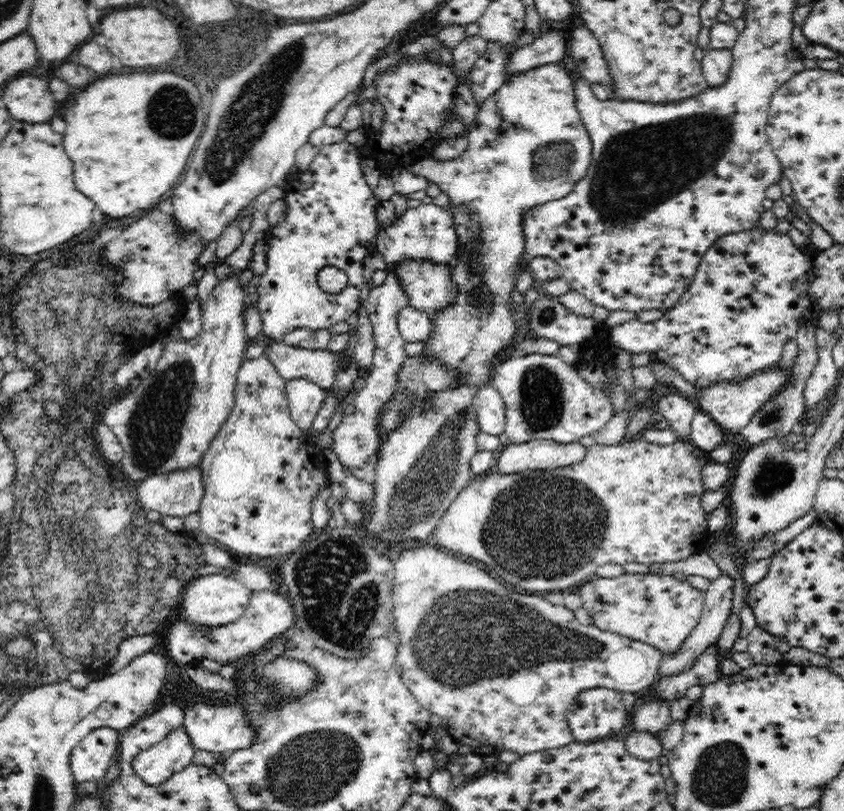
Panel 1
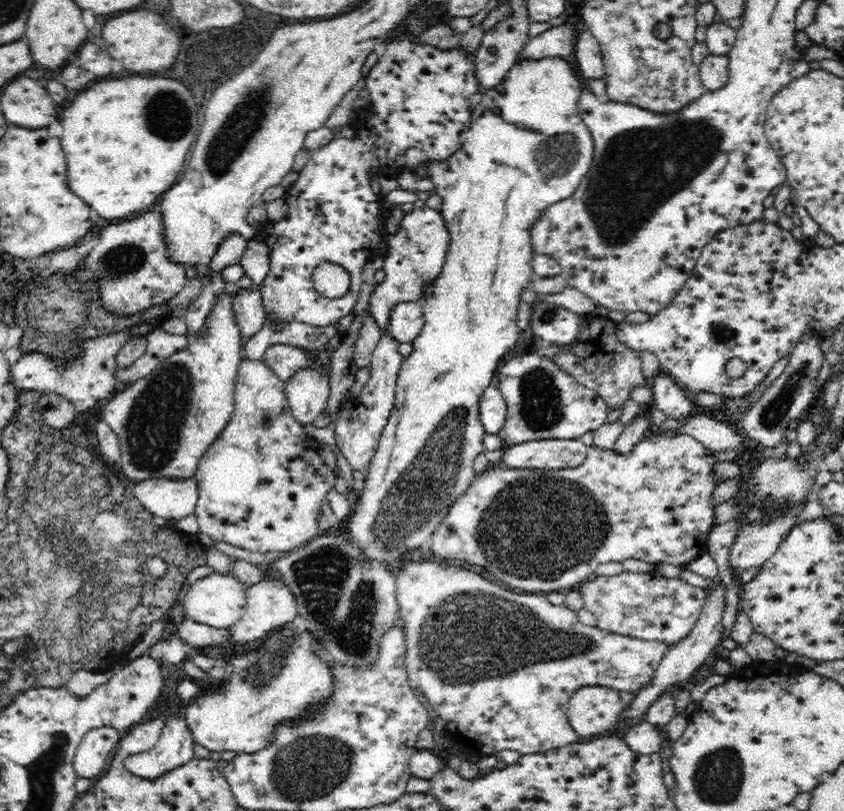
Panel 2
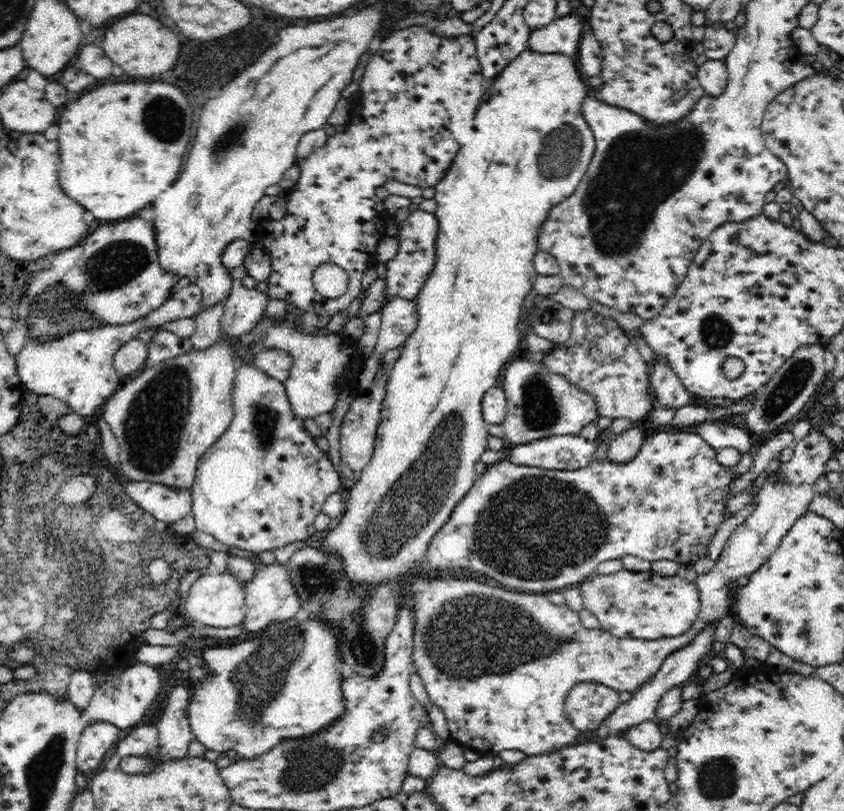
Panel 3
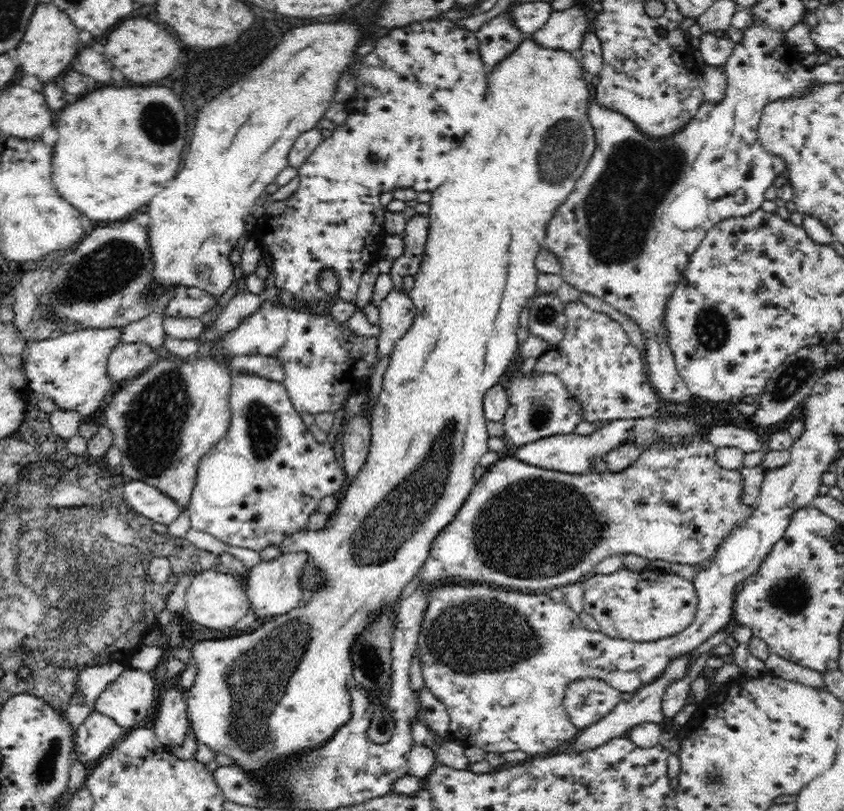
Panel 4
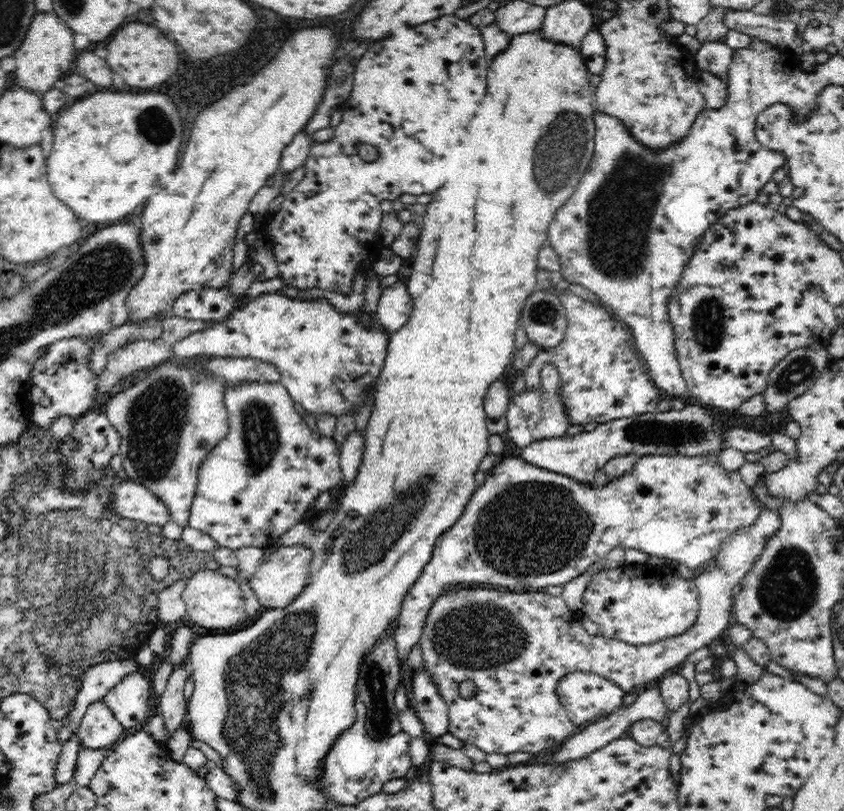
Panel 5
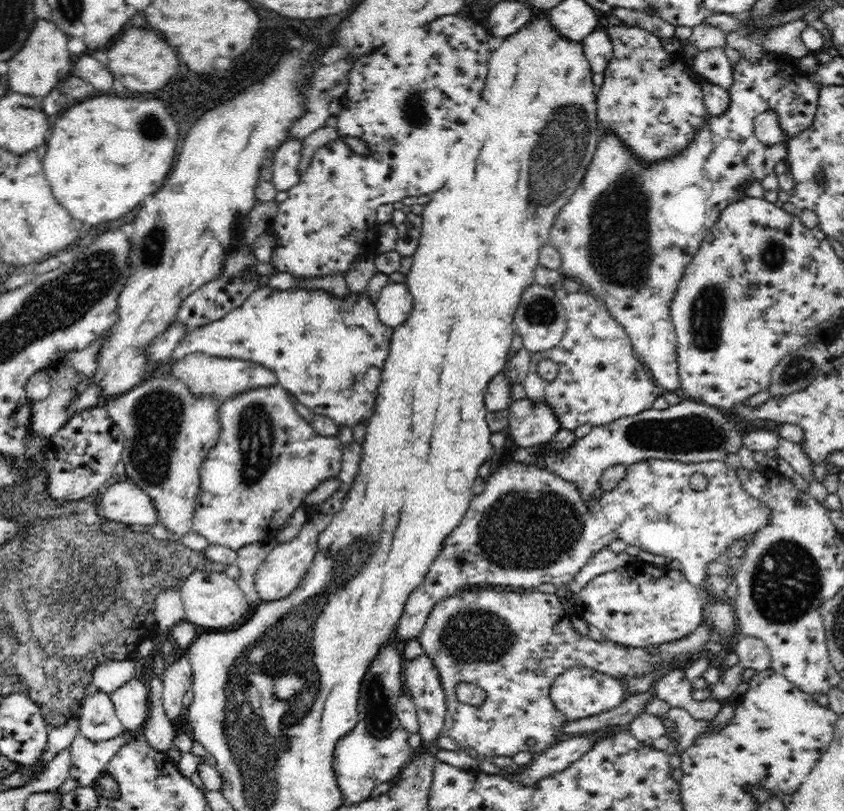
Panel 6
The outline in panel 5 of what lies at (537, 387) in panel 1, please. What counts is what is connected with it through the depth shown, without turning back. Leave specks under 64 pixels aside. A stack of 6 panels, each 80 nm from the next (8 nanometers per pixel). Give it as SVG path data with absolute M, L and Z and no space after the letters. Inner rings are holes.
M554 365L544 367L540 380L539 388L528 389L526 387L523 392L518 394L514 392L505 412L507 420L506 434L521 449L530 446L532 442L564 436L570 425L572 425L567 406L563 403L563 398L561 398L557 389L562 386L562 380L560 380L556 367Z

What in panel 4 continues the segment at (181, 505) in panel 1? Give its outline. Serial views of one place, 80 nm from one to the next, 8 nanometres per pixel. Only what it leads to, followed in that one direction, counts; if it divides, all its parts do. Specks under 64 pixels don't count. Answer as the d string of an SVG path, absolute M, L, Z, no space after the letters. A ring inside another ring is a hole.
M132 480L124 484L122 494L132 510L163 525L169 525L186 512L186 508L172 500L165 492L142 481Z

